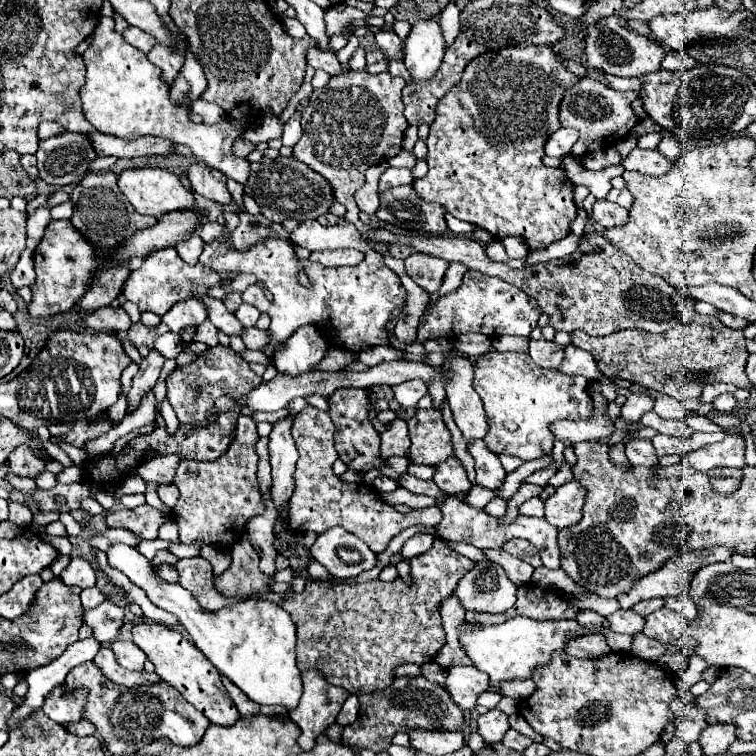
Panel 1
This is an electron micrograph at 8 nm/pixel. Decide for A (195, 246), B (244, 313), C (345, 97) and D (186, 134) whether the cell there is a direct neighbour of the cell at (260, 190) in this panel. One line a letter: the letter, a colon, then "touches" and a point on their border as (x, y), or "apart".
A: apart
B: apart
C: touches (318, 173)
D: touches (249, 170)

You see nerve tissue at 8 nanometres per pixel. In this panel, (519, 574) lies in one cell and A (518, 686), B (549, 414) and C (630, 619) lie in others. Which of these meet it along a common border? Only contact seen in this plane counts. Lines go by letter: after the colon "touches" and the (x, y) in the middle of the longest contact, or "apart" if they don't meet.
A: apart
B: apart
C: apart

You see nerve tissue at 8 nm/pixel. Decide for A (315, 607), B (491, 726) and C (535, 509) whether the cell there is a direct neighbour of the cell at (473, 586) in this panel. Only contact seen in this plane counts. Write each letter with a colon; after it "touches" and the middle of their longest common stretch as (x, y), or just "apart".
A: touches (462, 577)
B: apart
C: apart

